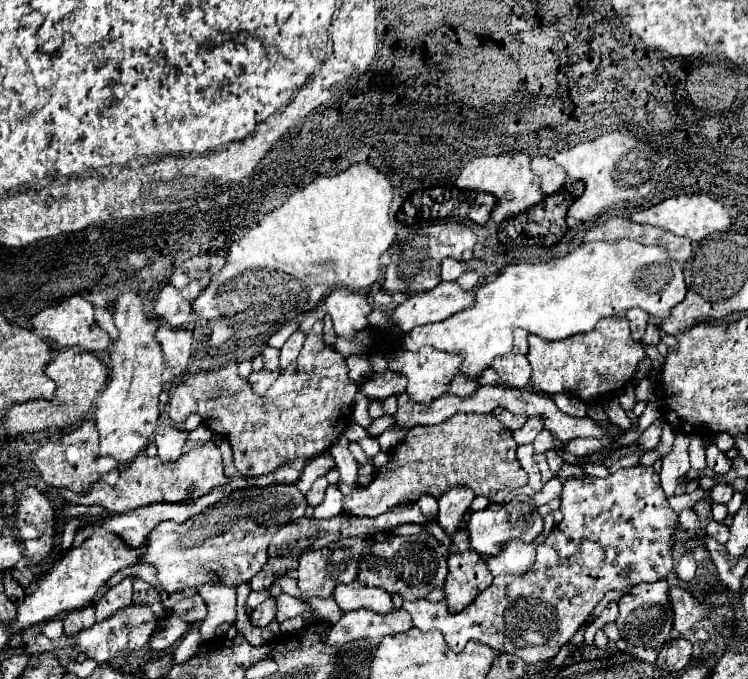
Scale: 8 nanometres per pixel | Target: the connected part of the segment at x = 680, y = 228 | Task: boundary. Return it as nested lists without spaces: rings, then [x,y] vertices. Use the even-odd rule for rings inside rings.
[[[680,195],[680,197],[670,197],[650,209],[638,211],[630,215],[632,223],[646,223],[652,227],[660,227],[664,231],[670,231],[678,237],[688,237],[692,241],[702,241],[706,235],[714,231],[724,231],[730,227],[730,215],[728,211],[712,197],[712,195]]]

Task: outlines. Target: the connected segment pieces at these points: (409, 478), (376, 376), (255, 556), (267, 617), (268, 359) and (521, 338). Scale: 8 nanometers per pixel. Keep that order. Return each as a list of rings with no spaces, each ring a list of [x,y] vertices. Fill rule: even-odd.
[[[456,413],[444,423],[410,429],[390,453],[386,469],[378,471],[368,487],[358,487],[350,497],[344,497],[344,513],[376,517],[398,503],[414,503],[420,495],[440,499],[452,487],[468,487],[474,495],[490,499],[490,503],[504,503],[508,493],[526,487],[526,483],[528,475],[516,459],[512,433],[504,431],[504,425],[490,413]]]
[[[394,371],[372,373],[360,385],[360,393],[366,395],[370,401],[384,401],[386,397],[404,393],[404,375]]]
[[[266,485],[266,487],[244,487],[232,493],[232,499],[220,501],[206,507],[186,523],[164,521],[146,539],[146,551],[140,555],[140,563],[152,565],[156,569],[156,579],[166,593],[184,593],[186,587],[200,587],[204,583],[216,583],[236,589],[240,583],[250,581],[266,563],[266,549],[270,539],[288,521],[300,519],[306,513],[306,497],[296,489],[296,485]]]
[[[270,597],[264,603],[260,603],[248,617],[250,617],[252,625],[266,627],[274,619],[274,613],[276,613],[276,601],[274,601],[274,597]]]
[[[264,347],[262,357],[264,357],[264,369],[266,371],[276,371],[278,369],[278,349]]]
[[[514,331],[514,349],[512,349],[512,353],[520,353],[520,355],[528,353],[526,337],[528,337],[526,331]]]

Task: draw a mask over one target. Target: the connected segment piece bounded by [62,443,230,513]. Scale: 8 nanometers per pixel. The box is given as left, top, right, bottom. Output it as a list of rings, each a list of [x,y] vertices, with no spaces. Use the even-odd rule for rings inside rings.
[[[214,443],[196,445],[190,451],[182,453],[176,461],[162,461],[158,457],[148,457],[144,453],[136,455],[134,461],[122,471],[116,485],[108,485],[104,481],[96,481],[92,489],[84,495],[72,493],[62,489],[62,497],[74,505],[102,505],[108,513],[124,513],[148,503],[178,503],[178,505],[192,505],[200,497],[208,495],[210,491],[224,487],[230,477],[224,475],[224,463],[220,449]]]

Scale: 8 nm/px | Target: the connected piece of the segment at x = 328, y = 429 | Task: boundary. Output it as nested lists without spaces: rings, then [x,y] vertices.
[[[322,321],[314,323],[310,333],[306,335],[306,341],[298,359],[292,361],[284,371],[280,371],[280,377],[276,379],[276,383],[262,397],[242,395],[242,393],[252,393],[252,391],[250,391],[248,381],[238,377],[236,369],[238,369],[236,363],[228,363],[226,367],[218,371],[198,373],[178,383],[168,401],[168,415],[176,423],[184,423],[190,413],[202,415],[204,425],[230,443],[234,451],[234,465],[244,477],[268,475],[296,459],[302,459],[302,457],[312,459],[312,457],[322,455],[344,435],[348,423],[352,421],[352,401],[358,391],[358,385],[348,377],[346,357],[338,353],[334,347],[324,343]]]

